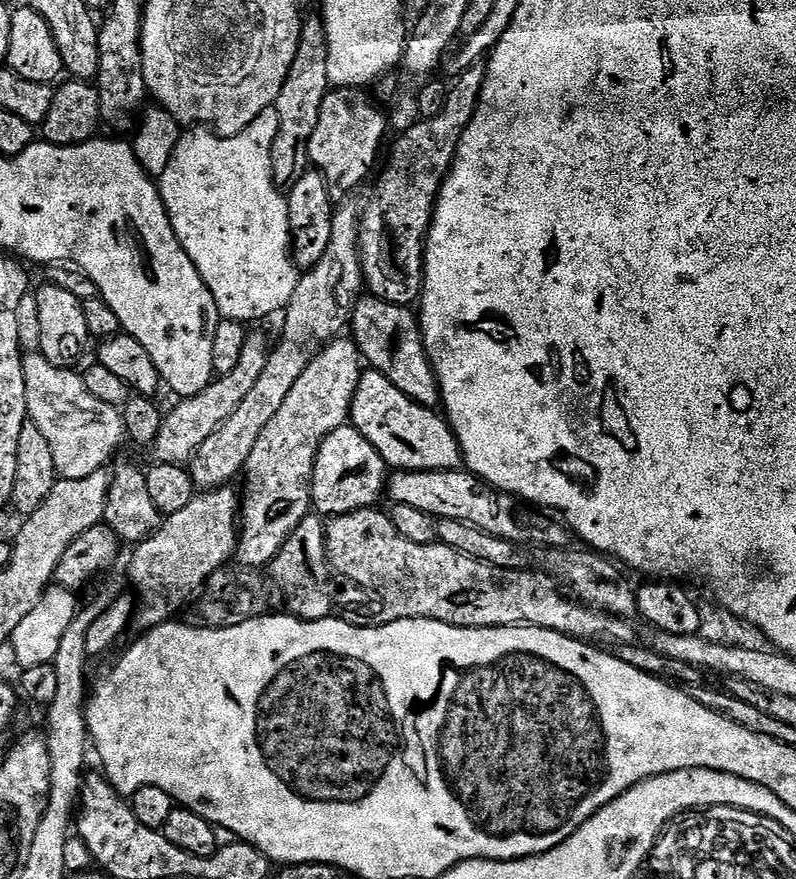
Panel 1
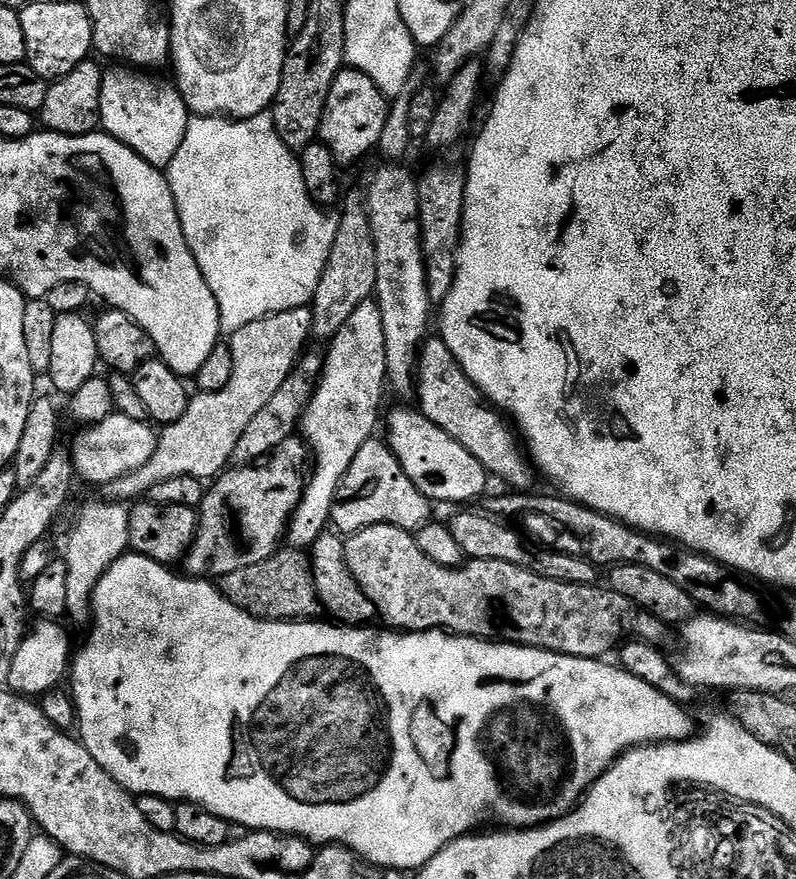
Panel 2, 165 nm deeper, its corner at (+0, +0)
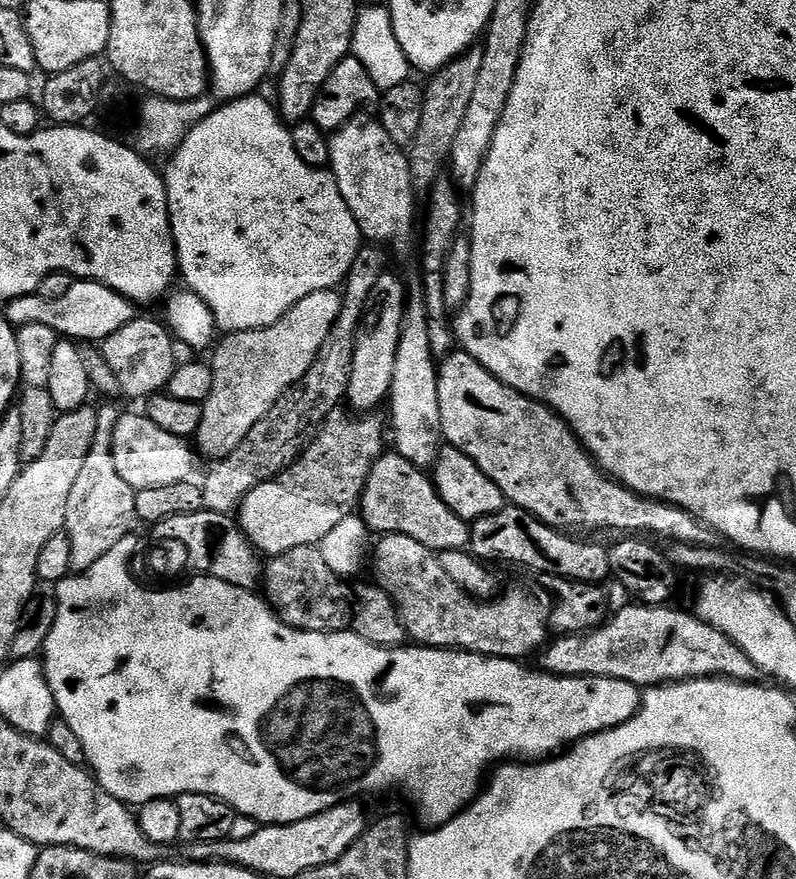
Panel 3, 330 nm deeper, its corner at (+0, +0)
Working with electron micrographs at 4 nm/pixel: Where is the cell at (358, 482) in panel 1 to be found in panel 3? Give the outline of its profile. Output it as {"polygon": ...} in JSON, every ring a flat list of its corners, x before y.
{"polygon":[[395,450,385,451,370,470,362,497,362,519,373,533,406,534,437,554,459,552,470,544,469,521,456,516,454,510,442,502,436,493,435,483,425,469,414,467]]}

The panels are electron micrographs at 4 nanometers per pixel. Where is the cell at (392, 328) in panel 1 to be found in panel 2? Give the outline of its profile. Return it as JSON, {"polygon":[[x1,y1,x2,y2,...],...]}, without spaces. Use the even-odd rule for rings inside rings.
{"polygon":[[439,335,425,339,419,353,414,373,414,392,420,395,419,411,424,413,434,426,446,430,454,442,466,446,478,462,488,471,489,477,505,480,512,490,528,490,532,484,534,468,526,459,525,449,509,421,488,403,488,399,466,378,462,366],[504,420,505,421,504,421],[509,428,509,429,508,429],[525,460,525,461,524,461]]}

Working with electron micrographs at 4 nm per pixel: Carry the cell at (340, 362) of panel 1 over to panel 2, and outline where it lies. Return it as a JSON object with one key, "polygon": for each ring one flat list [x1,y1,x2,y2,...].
{"polygon":[[375,299,368,300,332,337,326,348,324,370,316,395,310,398,299,431,308,445,312,464,312,476,307,477,304,493,288,522,286,540,297,550,311,549,314,541,329,527,332,507,350,462,354,462,358,450,377,435,376,423,381,423,380,399,386,392,388,363,386,362,386,334,382,330,380,309]]}

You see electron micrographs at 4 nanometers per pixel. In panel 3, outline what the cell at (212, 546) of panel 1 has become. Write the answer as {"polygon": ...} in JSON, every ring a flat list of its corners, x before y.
{"polygon":[[344,410,330,413,328,421,316,433,316,439,282,475,270,482,262,482,262,486,254,486,254,490,246,494,238,509,238,523,261,557,281,556,298,546,318,546,324,541,326,534,330,534,330,530,338,526,338,522,357,511,370,470,386,451,386,424,385,421,383,424,376,414,351,415,347,416]]}

